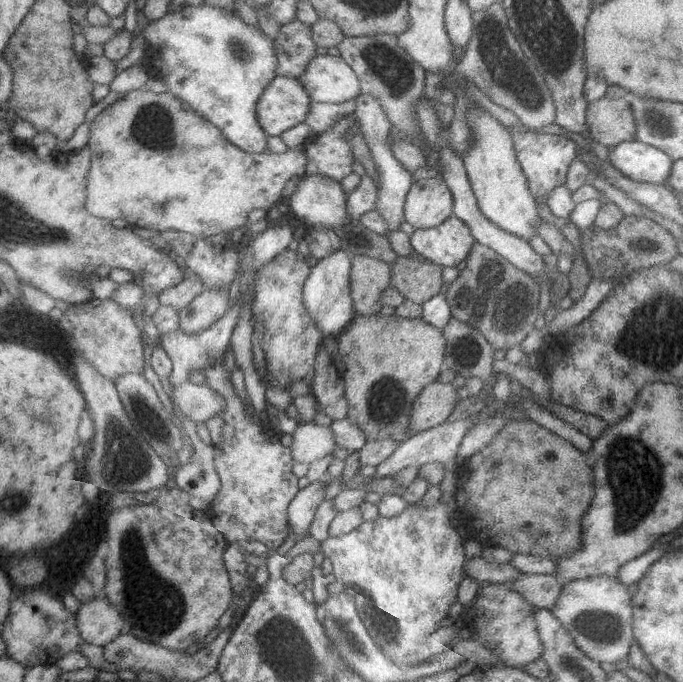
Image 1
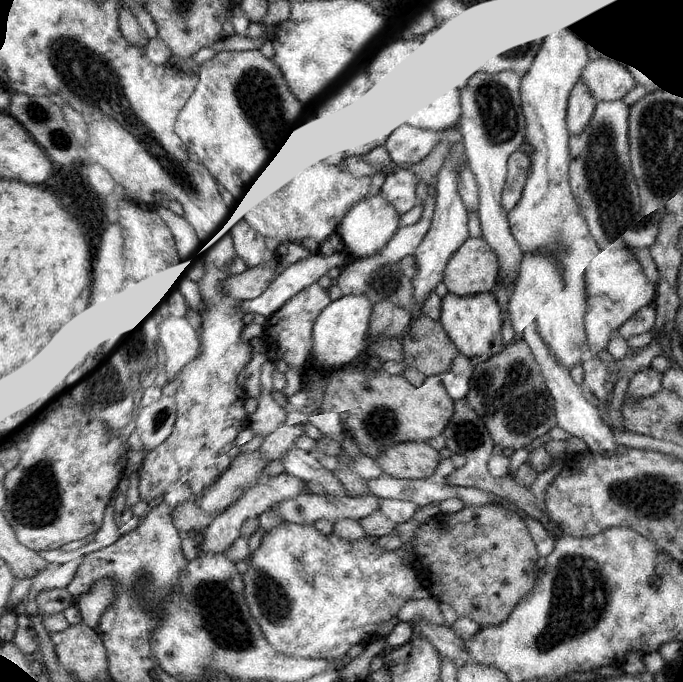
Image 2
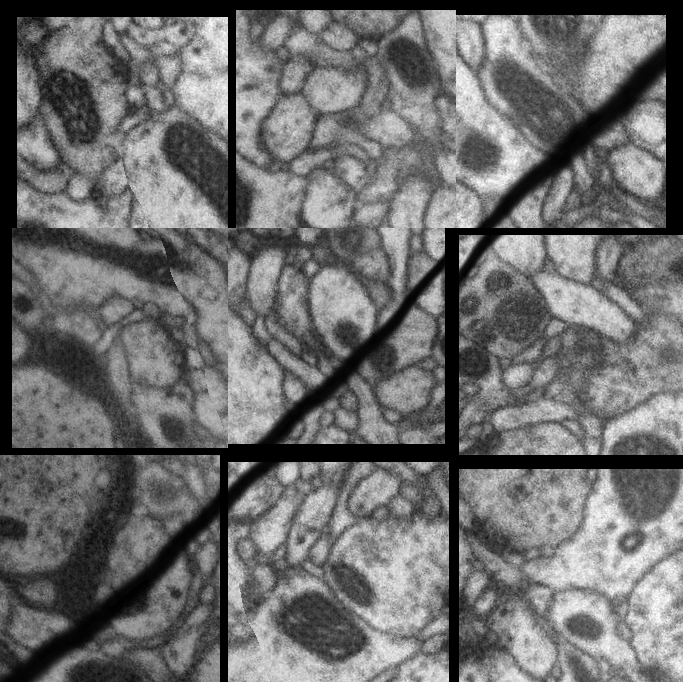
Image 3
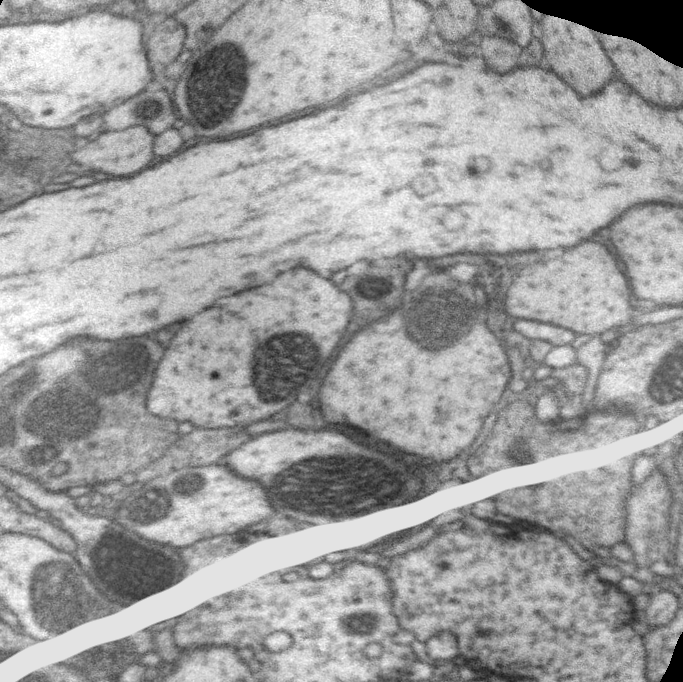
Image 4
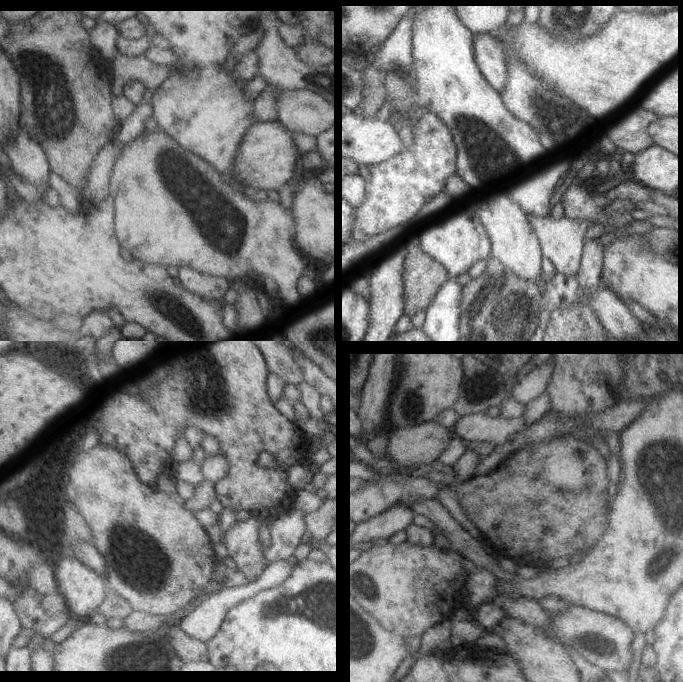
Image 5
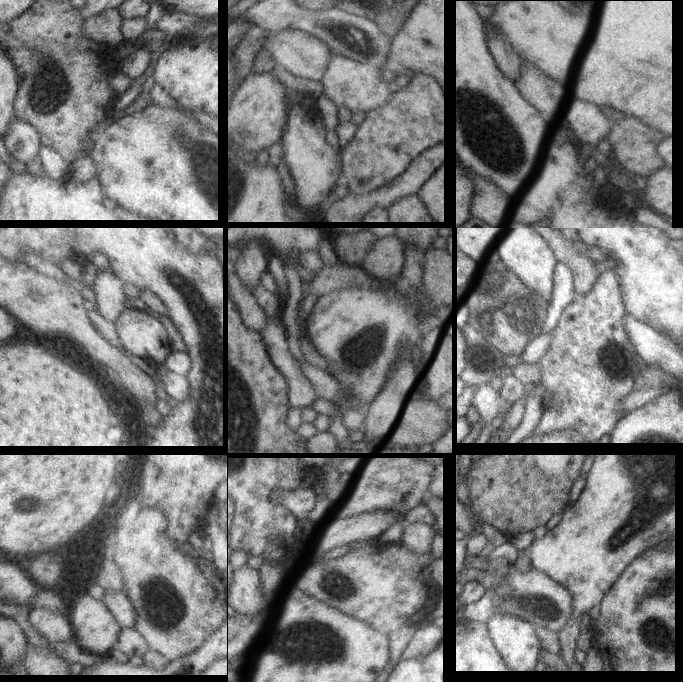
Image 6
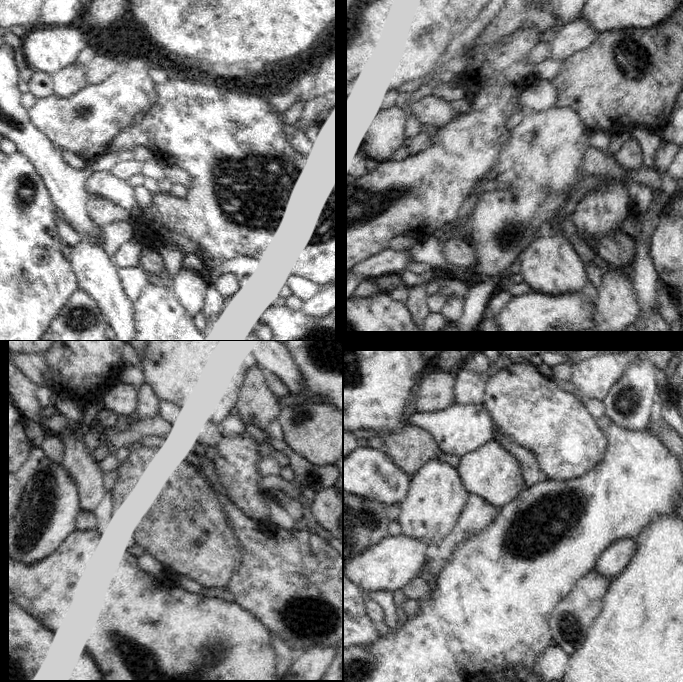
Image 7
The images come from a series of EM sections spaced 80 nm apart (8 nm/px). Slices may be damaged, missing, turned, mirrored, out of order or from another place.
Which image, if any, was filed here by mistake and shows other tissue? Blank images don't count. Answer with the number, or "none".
4

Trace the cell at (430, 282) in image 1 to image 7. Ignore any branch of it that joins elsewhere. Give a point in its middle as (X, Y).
(412, 446)

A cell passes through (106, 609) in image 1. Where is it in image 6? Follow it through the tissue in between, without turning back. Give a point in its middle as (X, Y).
(96, 628)

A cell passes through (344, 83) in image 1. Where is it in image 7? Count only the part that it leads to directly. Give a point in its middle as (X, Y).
(617, 308)

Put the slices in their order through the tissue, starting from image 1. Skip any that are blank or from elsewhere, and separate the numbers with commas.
1, 2, 3, 5, 6, 7

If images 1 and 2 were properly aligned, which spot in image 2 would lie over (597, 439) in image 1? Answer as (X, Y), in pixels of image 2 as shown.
(559, 546)

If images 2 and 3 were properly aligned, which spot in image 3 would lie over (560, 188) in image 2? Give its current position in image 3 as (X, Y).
(478, 114)

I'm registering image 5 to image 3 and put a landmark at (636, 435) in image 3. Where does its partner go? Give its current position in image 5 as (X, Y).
(651, 441)

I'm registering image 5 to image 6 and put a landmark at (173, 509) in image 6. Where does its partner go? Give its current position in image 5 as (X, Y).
(138, 459)

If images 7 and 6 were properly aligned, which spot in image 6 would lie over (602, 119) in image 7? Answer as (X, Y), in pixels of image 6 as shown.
(106, 110)

